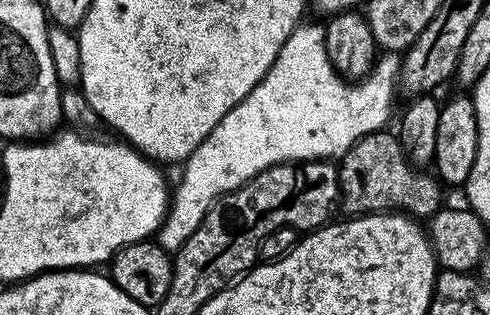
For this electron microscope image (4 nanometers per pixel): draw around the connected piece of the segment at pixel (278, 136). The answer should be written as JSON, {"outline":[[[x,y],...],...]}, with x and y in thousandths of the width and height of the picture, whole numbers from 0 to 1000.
{"outline":[[[616,73],[606,95],[578,137],[561,200],[545,225],[545,238],[508,298],[398,467],[398,479],[376,514],[369,578],[351,603],[345,660],[337,702],[316,743],[320,775],[333,781],[349,810],[398,746],[398,721],[418,702],[427,660],[457,613],[469,613],[490,587],[502,587],[520,556],[529,556],[545,530],[618,511],[661,511],[694,505],[727,448],[753,422],[773,422],[788,406],[794,368],[802,359],[802,279],[814,270],[814,194],[808,178],[786,175],[771,190],[763,222],[749,244],[735,248],[733,263],[700,248],[676,213],[676,187],[667,187],[663,146],[663,95],[653,76]]]}

